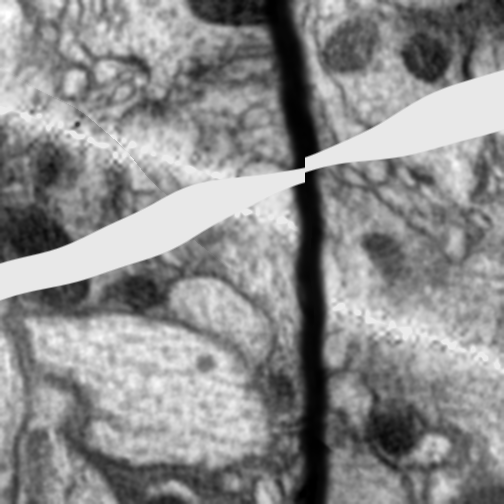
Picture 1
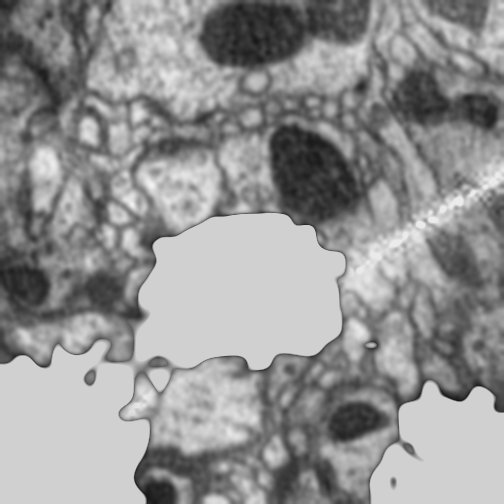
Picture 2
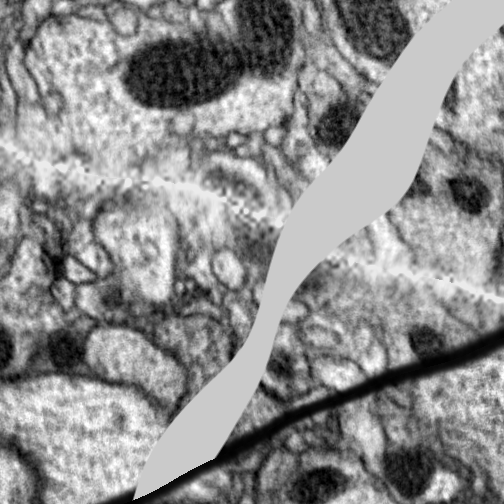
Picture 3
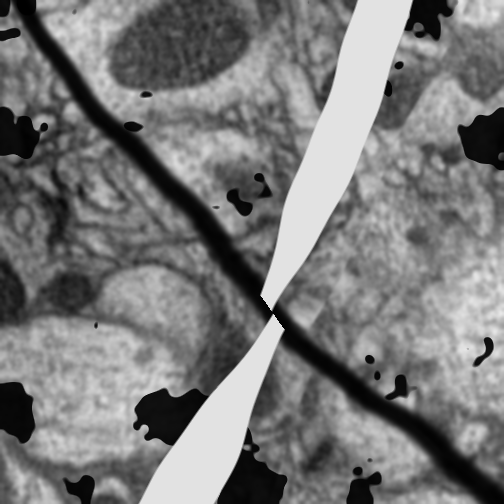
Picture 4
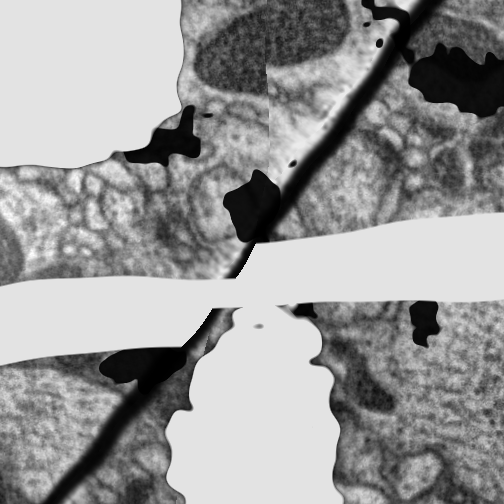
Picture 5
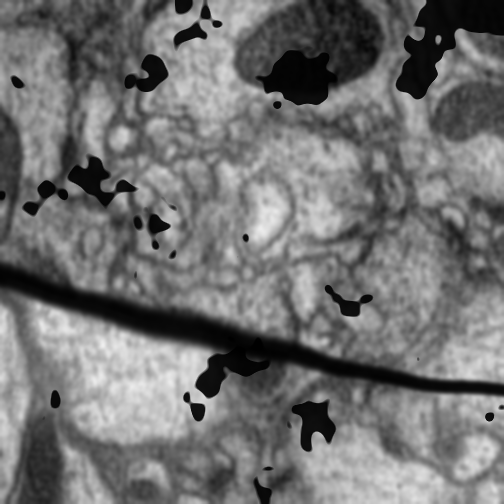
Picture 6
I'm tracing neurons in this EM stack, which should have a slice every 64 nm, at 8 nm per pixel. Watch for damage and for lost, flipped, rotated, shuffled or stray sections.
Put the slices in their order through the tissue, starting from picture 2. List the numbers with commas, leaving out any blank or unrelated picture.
2, 3, 1, 4, 6, 5

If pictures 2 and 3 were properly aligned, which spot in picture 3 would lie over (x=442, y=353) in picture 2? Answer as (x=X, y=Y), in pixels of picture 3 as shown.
(x=403, y=406)

